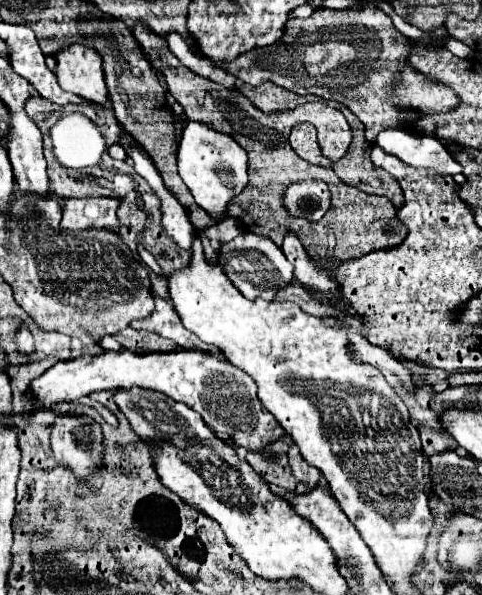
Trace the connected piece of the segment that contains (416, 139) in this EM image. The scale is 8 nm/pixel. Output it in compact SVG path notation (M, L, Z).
M384 130L376 144L414 168L430 168L450 176L462 172L462 166L434 136L416 136L406 130Z

